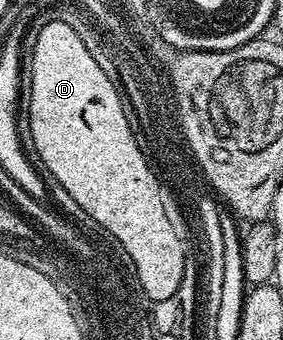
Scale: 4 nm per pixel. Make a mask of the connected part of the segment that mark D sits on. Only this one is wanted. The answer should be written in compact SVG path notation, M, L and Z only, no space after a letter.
M61 20L40 29L32 45L32 53L28 58L28 109L36 152L40 160L48 164L52 176L56 176L57 185L72 192L72 200L84 208L91 223L99 222L110 233L111 239L123 242L124 250L136 262L136 272L144 292L153 303L171 297L180 288L181 270L176 265L180 261L180 247L175 233L170 231L166 202L160 200L159 186L154 179L148 178L148 172L144 172L141 165L144 150L139 145L139 135L134 135L136 130L119 87L96 64L83 40L80 40L77 29Z

